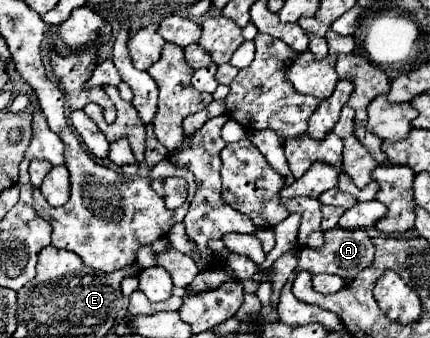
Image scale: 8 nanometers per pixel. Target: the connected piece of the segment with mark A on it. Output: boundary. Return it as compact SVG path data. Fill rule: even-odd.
M340 226L324 232L324 246L318 250L312 248L302 248L300 250L300 260L294 274L306 271L310 274L338 274L342 278L354 278L360 270L370 268L374 260L374 244L372 238L364 228L358 230L344 230Z

